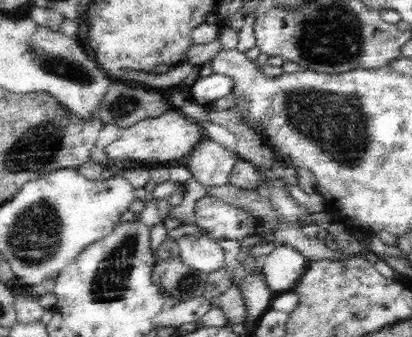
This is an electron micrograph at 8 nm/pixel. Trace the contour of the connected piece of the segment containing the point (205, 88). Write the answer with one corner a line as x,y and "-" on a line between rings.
213,73
198,79
190,87
191,99
198,105
211,105
233,91
234,82
227,75

